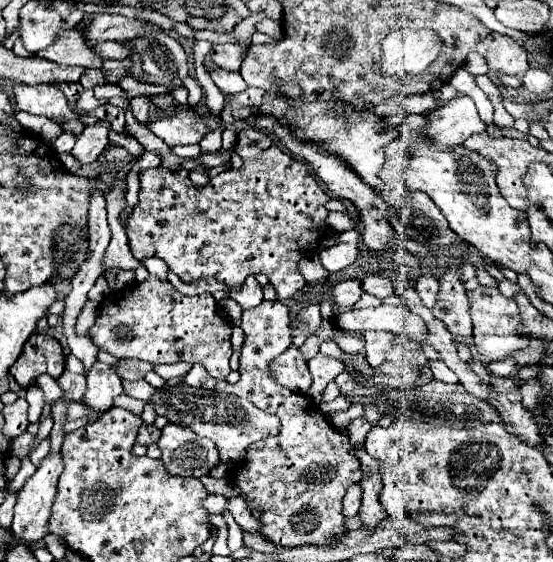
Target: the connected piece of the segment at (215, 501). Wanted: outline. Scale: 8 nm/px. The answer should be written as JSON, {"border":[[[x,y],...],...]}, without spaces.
{"border":[[[209,495],[205,501],[203,501],[203,505],[205,505],[205,509],[209,511],[209,513],[215,513],[215,515],[223,515],[223,513],[227,513],[229,509],[227,509],[227,499],[223,497],[223,495]]]}

